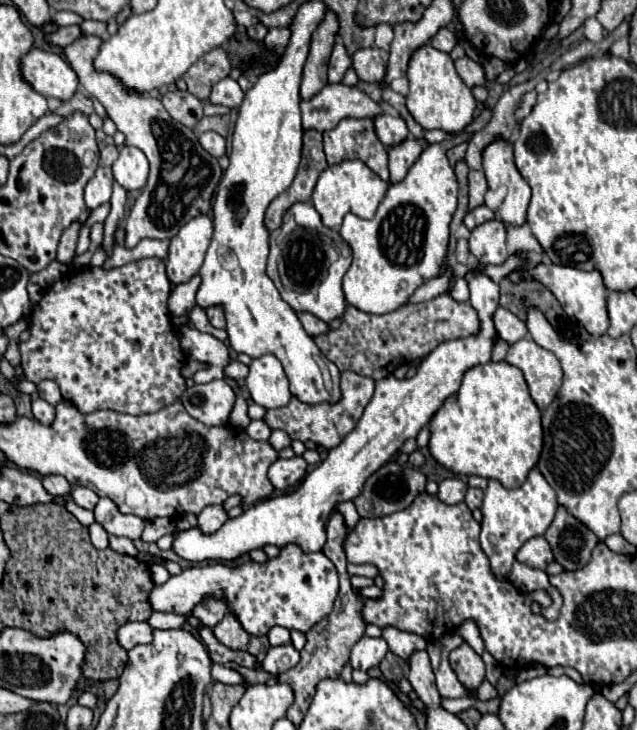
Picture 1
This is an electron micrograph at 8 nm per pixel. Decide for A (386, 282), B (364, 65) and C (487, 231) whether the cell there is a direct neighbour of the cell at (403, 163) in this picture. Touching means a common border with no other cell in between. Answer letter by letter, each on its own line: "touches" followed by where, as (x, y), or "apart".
A: touches (419, 156)
B: apart
C: apart

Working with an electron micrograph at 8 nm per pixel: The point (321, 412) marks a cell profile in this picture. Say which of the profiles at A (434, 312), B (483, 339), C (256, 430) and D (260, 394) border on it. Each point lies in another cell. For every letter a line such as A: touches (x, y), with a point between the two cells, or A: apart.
A: touches (358, 374)
B: touches (358, 420)
C: touches (266, 424)
D: touches (280, 406)

